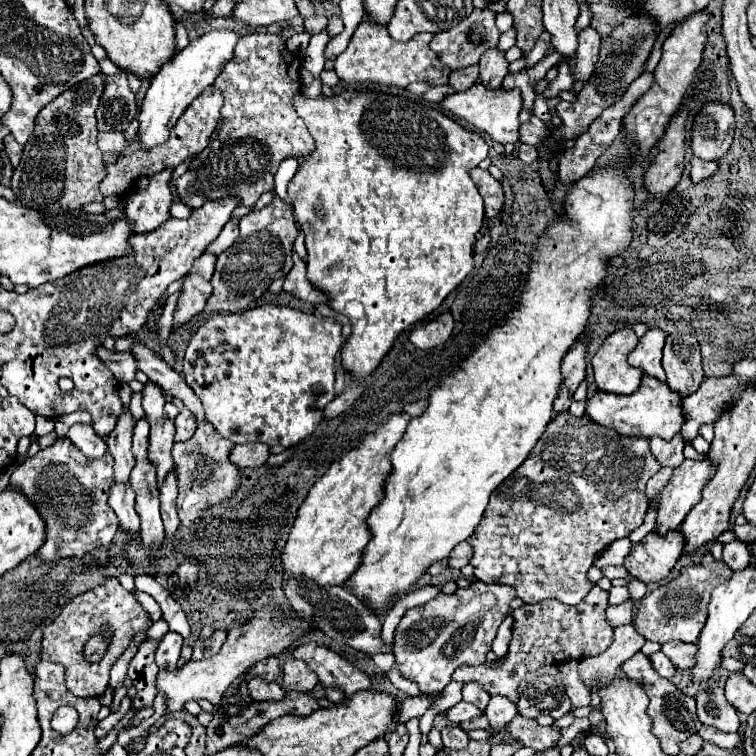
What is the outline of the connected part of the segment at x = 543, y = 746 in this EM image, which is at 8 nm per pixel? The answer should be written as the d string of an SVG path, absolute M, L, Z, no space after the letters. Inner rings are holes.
M516 714L510 720L510 724L506 724L506 728L502 728L502 730L506 730L506 742L508 742L508 736L510 736L510 740L520 740L522 746L534 748L536 752L552 748L560 738L558 728L554 728L554 726L538 726L536 720L524 718L520 714Z

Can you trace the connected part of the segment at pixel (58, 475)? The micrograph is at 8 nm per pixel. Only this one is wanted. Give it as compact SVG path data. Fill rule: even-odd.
M58 438L50 448L40 450L32 458L26 458L24 464L20 464L14 470L10 482L22 488L22 492L34 502L34 506L42 514L44 522L48 524L46 544L38 550L38 554L44 560L56 560L56 558L66 558L66 556L78 558L78 556L84 556L86 552L102 546L104 542L112 542L114 534L118 532L118 518L116 518L114 510L108 506L110 484L114 482L112 466L114 466L114 458L108 452L102 458L86 458L82 452L78 452L78 448L68 438Z

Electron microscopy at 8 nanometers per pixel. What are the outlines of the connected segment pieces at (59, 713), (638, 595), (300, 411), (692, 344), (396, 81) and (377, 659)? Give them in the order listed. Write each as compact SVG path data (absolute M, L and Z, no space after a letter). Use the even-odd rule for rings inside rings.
M60 706L52 716L52 728L60 734L68 734L78 724L78 712L72 706Z
M632 578L632 580L628 582L628 592L630 592L630 600L632 600L632 602L642 600L642 598L646 596L646 592L648 592L648 584Z
M264 304L236 314L212 314L192 336L184 356L184 380L202 400L206 418L234 444L262 442L290 448L310 436L324 420L324 408L336 398L336 354L342 348L342 326L334 320L304 314L288 306Z
M688 334L666 336L662 366L666 370L666 382L672 390L680 392L682 396L696 392L698 384L704 380L698 340Z
M362 22L350 44L348 50L344 50L334 64L334 72L340 80L352 84L352 82L378 82L378 84L392 84L406 88L412 82L428 82L428 84L446 84L450 78L450 68L440 62L440 58L430 50L432 34L418 34L412 36L406 42L396 42L390 38L386 26L380 26L376 22Z
M368 654L368 658L372 658L372 662L374 662L382 672L388 672L388 668L394 664L394 656L386 656L386 654Z

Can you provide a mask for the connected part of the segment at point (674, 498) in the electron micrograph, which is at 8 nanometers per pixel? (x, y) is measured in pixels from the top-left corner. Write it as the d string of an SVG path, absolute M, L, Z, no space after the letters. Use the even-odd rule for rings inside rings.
M684 460L672 474L670 482L660 490L658 500L650 500L650 506L656 504L656 532L666 536L670 530L676 530L688 512L702 498L702 488L706 486L708 476L714 472L710 460Z

